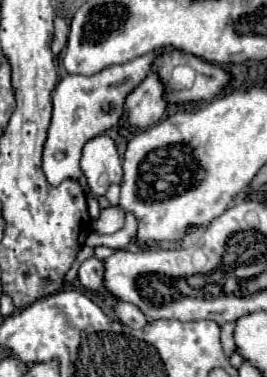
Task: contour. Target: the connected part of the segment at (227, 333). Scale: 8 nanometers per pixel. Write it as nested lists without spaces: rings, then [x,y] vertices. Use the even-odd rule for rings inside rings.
[[[235,321],[231,323],[225,323],[221,327],[221,343],[223,343],[223,349],[227,355],[231,355],[235,351],[235,341],[233,341],[233,331],[235,331]]]

